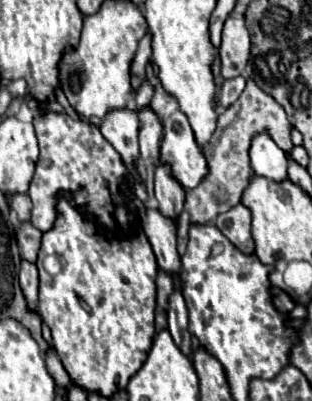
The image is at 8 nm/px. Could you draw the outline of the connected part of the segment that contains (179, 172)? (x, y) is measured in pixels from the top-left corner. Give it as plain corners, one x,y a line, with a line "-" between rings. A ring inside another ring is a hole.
175,111
171,117
163,119
159,163
171,167
171,177
183,189
197,187
201,177
205,177
203,151
193,141
191,125
181,111

